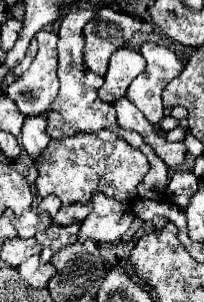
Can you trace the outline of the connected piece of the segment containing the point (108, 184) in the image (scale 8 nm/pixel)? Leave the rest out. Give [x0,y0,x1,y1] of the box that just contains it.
[36,130,150,204]

